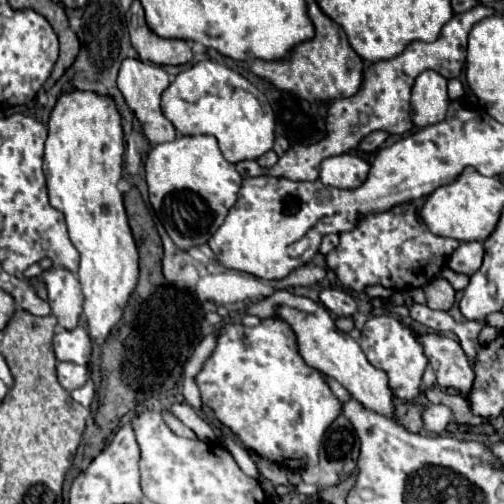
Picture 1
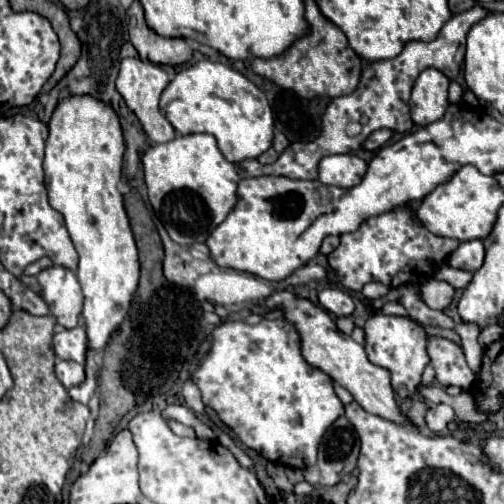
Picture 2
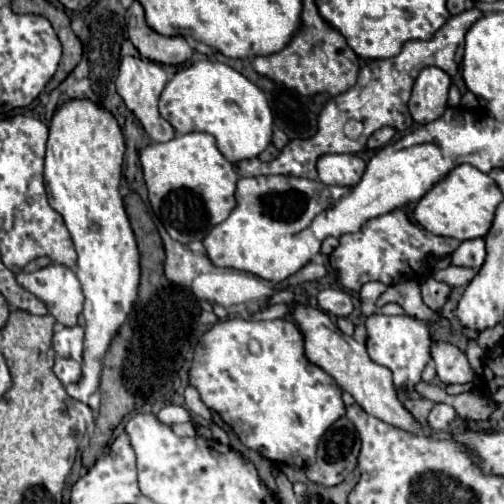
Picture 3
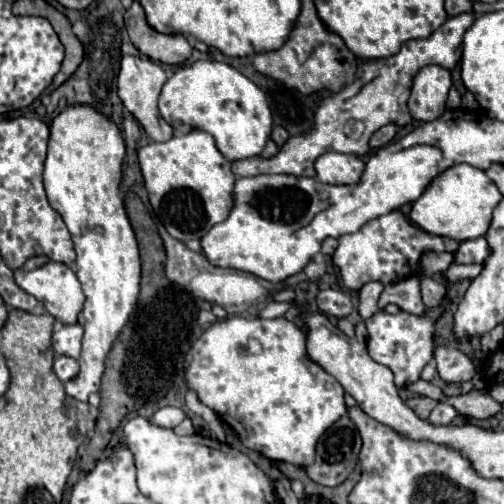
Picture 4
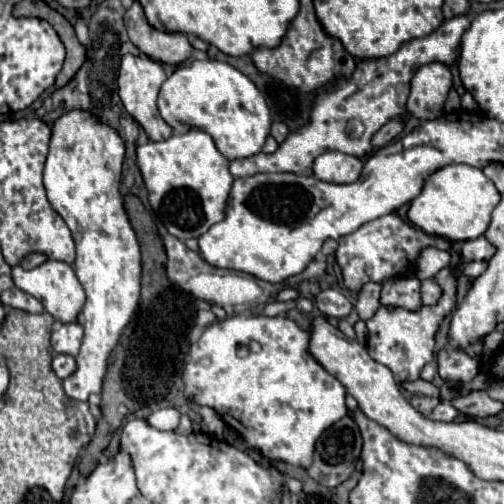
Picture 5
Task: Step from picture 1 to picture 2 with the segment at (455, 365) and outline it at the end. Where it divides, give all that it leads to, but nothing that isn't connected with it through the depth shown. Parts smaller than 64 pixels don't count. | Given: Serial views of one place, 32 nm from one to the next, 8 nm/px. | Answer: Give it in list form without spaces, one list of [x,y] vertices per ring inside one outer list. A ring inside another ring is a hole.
[[[428,336],[426,352],[436,370],[436,380],[440,386],[460,386],[462,390],[470,390],[476,374],[468,368],[464,352],[458,344],[448,338]]]

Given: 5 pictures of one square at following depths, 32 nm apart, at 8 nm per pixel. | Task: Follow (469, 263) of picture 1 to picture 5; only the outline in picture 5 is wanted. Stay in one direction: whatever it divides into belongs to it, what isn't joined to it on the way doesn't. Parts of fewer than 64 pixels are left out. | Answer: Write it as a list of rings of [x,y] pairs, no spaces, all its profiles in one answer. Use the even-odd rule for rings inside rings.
[[[480,236],[476,240],[468,240],[462,244],[462,250],[460,250],[460,260],[462,262],[472,262],[472,260],[488,260],[492,254],[494,254],[494,246],[490,246],[490,242]]]

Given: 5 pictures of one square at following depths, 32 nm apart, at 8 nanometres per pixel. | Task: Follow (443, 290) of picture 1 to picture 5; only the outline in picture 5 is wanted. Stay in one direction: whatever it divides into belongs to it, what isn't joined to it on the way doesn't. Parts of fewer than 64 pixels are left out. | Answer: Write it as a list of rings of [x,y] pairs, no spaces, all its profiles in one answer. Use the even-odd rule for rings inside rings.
[[[422,280],[422,302],[426,306],[436,304],[440,296],[442,296],[442,288],[434,280]]]

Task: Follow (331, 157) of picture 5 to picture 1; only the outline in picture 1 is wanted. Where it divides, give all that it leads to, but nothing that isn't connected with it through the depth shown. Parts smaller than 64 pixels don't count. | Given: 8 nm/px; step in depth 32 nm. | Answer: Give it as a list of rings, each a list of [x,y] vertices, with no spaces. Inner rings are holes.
[[[340,154],[322,162],[320,180],[334,188],[354,188],[366,180],[370,164],[354,154]]]

